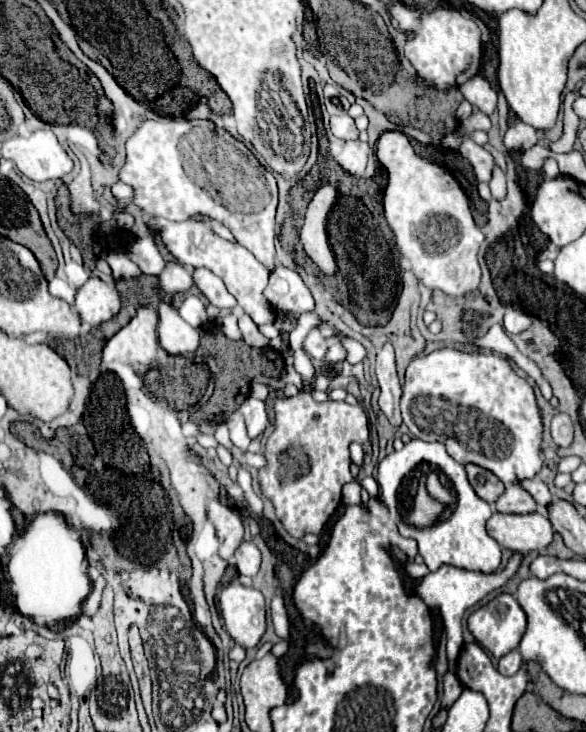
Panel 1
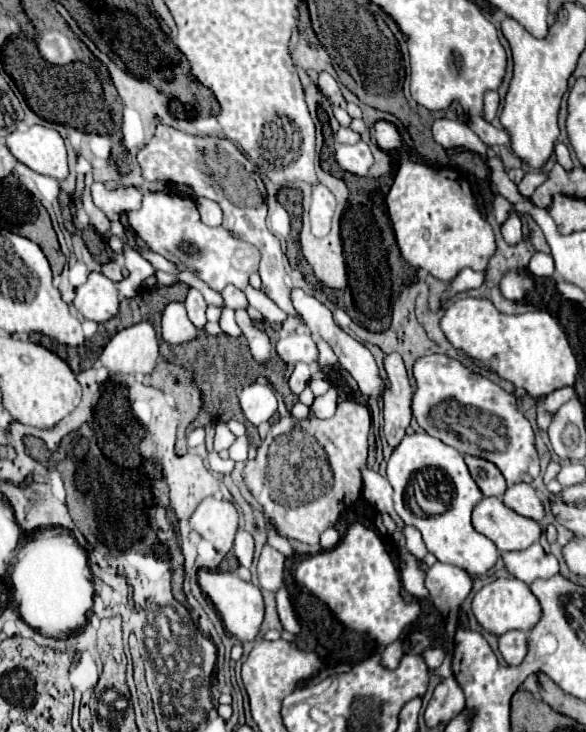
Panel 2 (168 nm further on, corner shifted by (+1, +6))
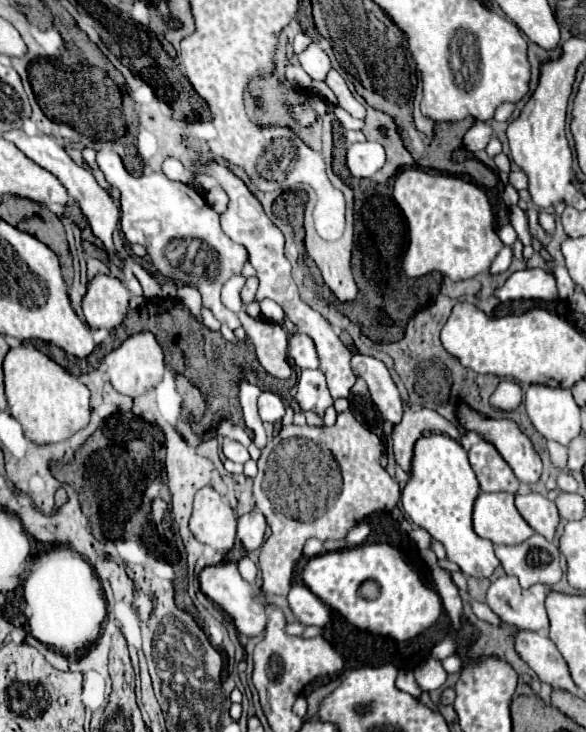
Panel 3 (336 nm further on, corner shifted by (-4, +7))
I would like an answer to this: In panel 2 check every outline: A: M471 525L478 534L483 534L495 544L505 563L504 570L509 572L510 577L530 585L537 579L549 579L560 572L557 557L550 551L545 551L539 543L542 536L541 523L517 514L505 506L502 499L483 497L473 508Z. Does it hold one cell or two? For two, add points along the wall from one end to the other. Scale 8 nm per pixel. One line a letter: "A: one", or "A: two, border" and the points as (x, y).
A: two, border (539, 541), (534, 541), (524, 549), (500, 552)

